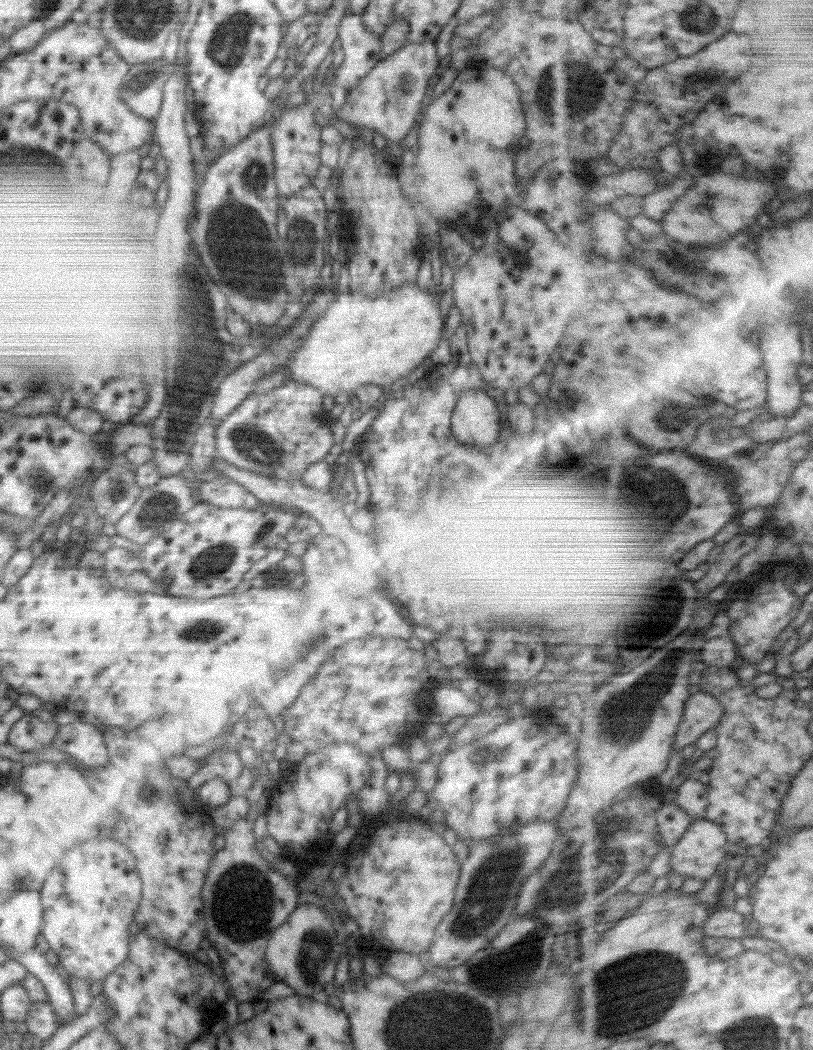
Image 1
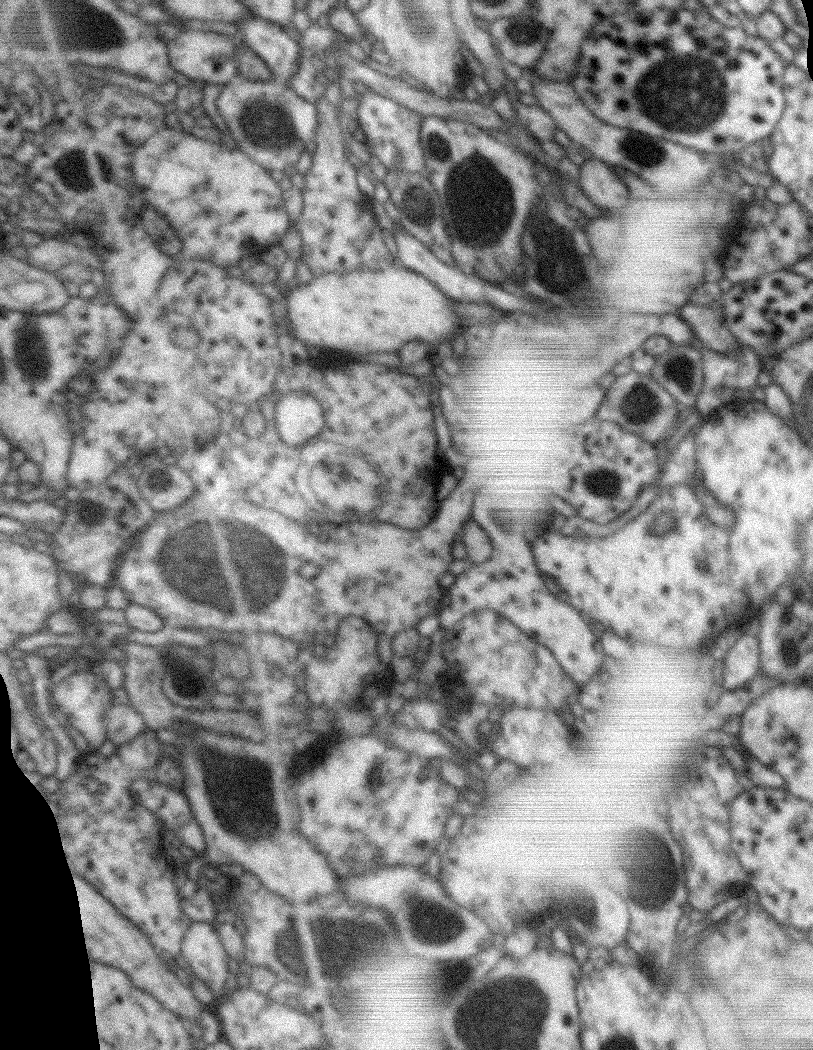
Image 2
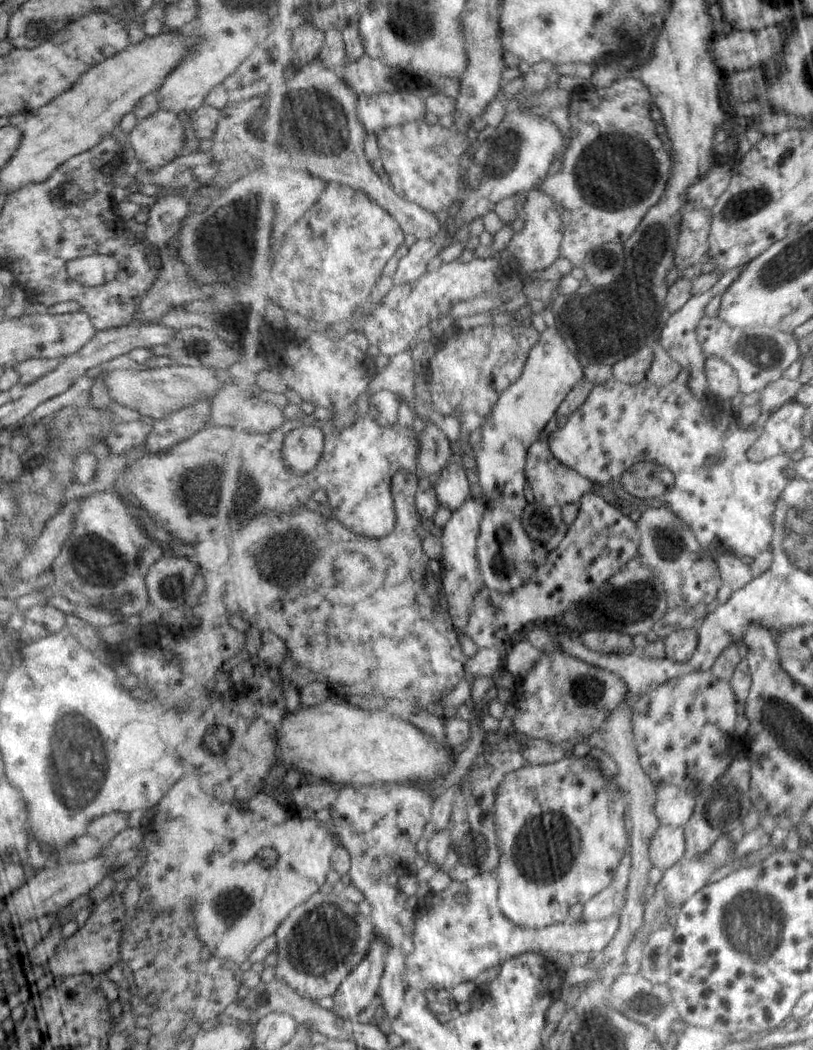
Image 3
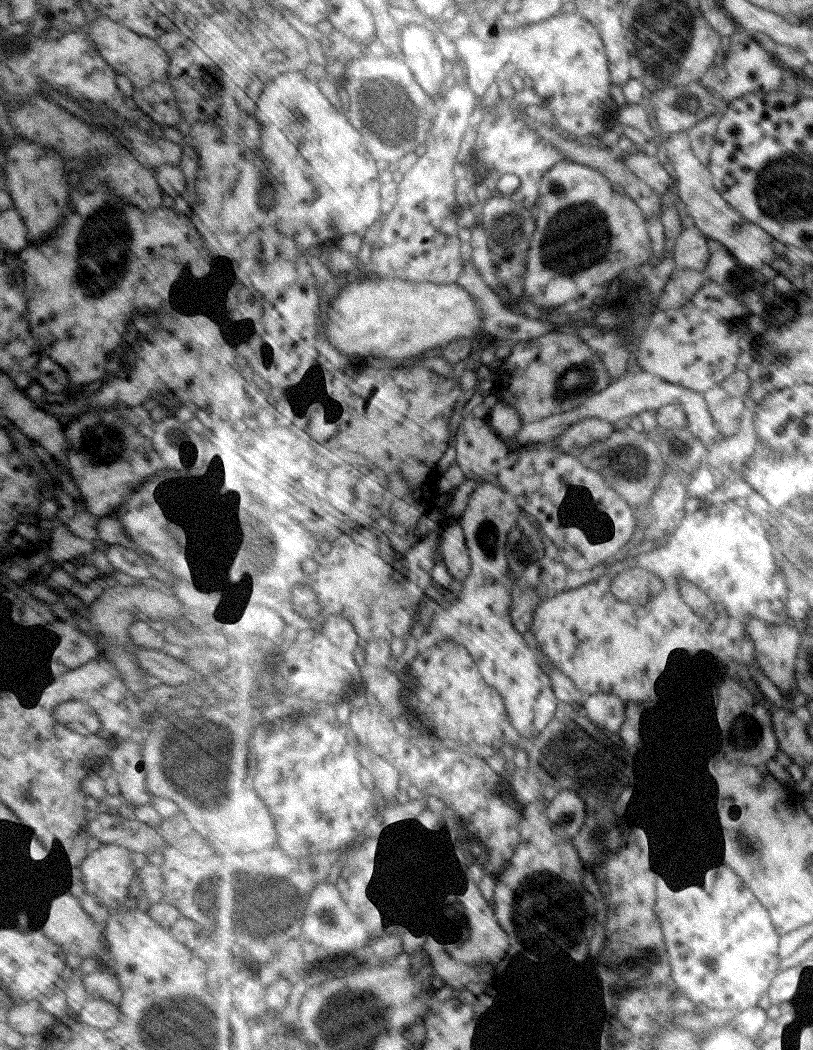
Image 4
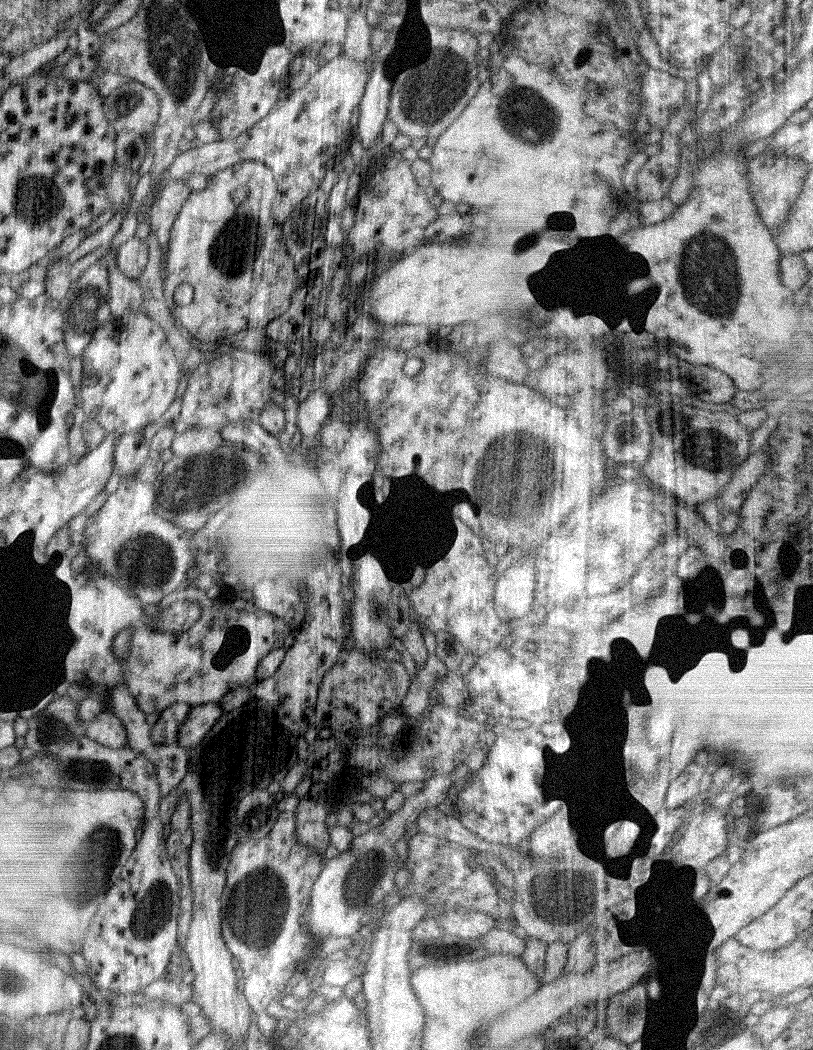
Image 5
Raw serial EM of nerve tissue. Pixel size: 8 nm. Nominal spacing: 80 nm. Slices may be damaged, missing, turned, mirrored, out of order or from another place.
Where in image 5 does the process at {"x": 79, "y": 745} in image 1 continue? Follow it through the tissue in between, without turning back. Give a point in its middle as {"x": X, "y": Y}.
{"x": 105, "y": 730}

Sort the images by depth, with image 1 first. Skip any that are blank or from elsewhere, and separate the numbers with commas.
1, 2, 4, 3, 5

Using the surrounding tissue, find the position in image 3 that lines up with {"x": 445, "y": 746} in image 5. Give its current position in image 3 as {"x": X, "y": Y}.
{"x": 397, "y": 307}

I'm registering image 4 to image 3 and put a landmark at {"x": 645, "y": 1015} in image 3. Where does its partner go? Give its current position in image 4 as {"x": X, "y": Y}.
{"x": 700, "y": 93}

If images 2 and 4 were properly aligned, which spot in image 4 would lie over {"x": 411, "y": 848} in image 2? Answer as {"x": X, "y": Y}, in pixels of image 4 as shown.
{"x": 332, "y": 835}

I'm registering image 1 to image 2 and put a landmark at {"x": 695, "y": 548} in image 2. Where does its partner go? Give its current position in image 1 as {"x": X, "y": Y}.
{"x": 121, "y": 642}

